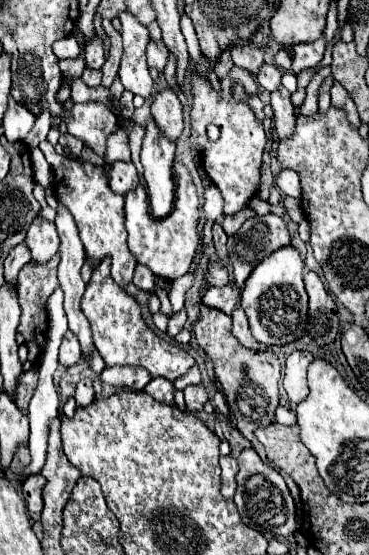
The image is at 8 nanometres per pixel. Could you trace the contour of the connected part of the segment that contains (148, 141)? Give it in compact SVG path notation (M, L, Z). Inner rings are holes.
M150 117L142 141L140 163L144 167L144 181L148 187L154 217L166 217L166 213L170 213L174 205L174 175L170 169L174 149L176 143L166 135L162 135L154 119Z

